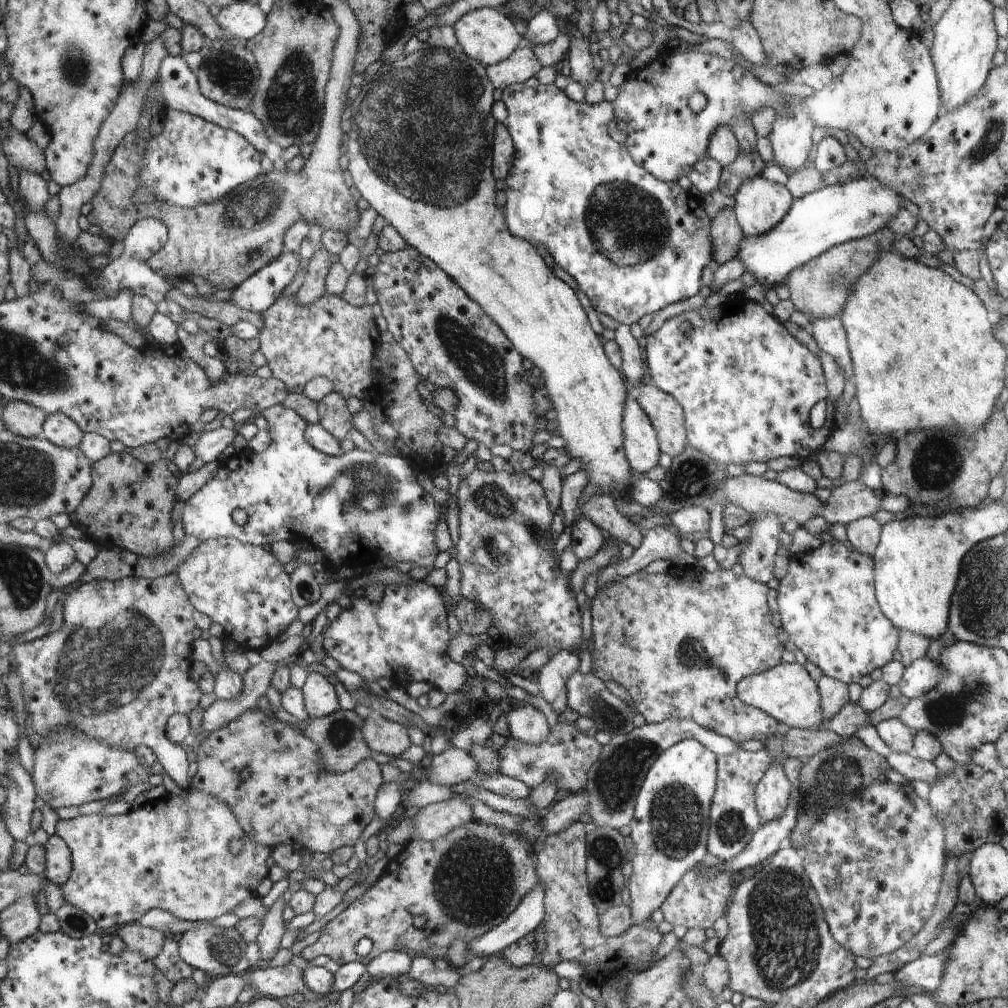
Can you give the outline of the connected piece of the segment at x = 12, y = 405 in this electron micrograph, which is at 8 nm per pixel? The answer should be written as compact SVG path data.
M21 400L11 401L5 407L5 422L8 428L21 437L41 437L48 419L45 410Z

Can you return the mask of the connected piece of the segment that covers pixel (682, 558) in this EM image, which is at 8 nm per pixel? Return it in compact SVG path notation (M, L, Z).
M654 527L645 530L640 546L634 550L630 558L608 565L598 574L597 586L604 588L606 584L618 582L632 573L640 572L654 560L671 560L673 565L696 565L697 558L688 556L680 548L680 537L665 527Z

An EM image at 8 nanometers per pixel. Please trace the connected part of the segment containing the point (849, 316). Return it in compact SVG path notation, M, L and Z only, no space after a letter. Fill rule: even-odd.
M896 250L882 252L878 258L878 264L866 271L866 276L854 284L854 296L850 296L850 304L846 304L846 312L840 316L844 330L846 331L850 356L853 362L854 375L852 378L856 386L856 400L861 412L861 419L870 435L876 437L880 432L896 432L904 430L930 430L930 428L946 428L948 424L956 424L966 430L968 434L984 428L985 424L992 418L996 400L1004 390L1006 382L1006 350L1001 341L996 337L996 330L992 330L992 324L988 320L986 308L978 300L978 296L962 283L956 282L946 272L939 268L928 267L916 259L909 259L900 255Z

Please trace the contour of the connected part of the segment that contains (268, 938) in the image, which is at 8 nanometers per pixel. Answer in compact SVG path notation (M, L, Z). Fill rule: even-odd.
M278 898L268 908L268 914L261 920L260 932L258 932L255 941L260 949L263 963L272 960L280 949L280 940L282 940L282 935L285 932L284 918L282 918L284 906L286 906L284 900Z

